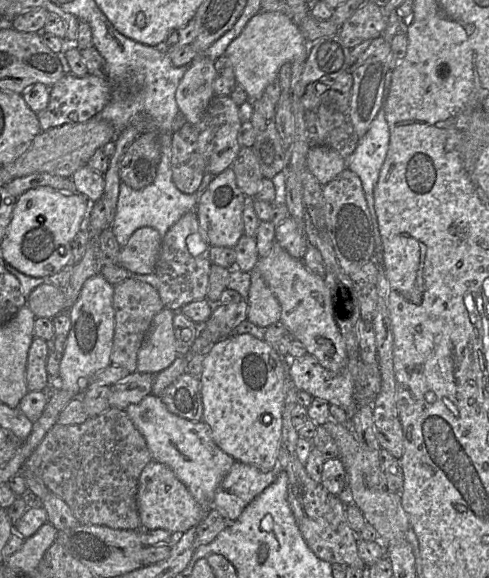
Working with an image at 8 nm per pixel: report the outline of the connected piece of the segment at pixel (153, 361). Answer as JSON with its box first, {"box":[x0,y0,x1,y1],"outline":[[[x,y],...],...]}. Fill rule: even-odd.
{"box":[137,307,178,374],"outline":[[[164,307],[154,317],[138,352],[137,372],[158,374],[178,357],[174,315],[174,311]]]}

